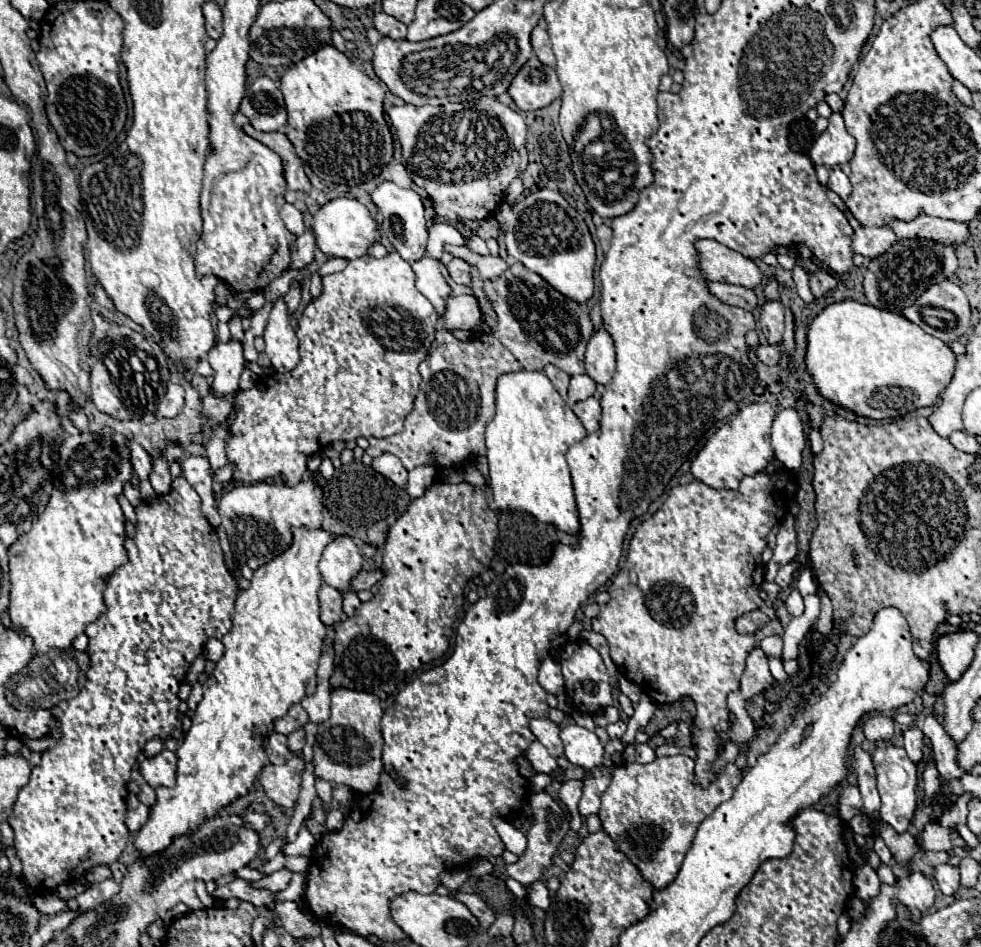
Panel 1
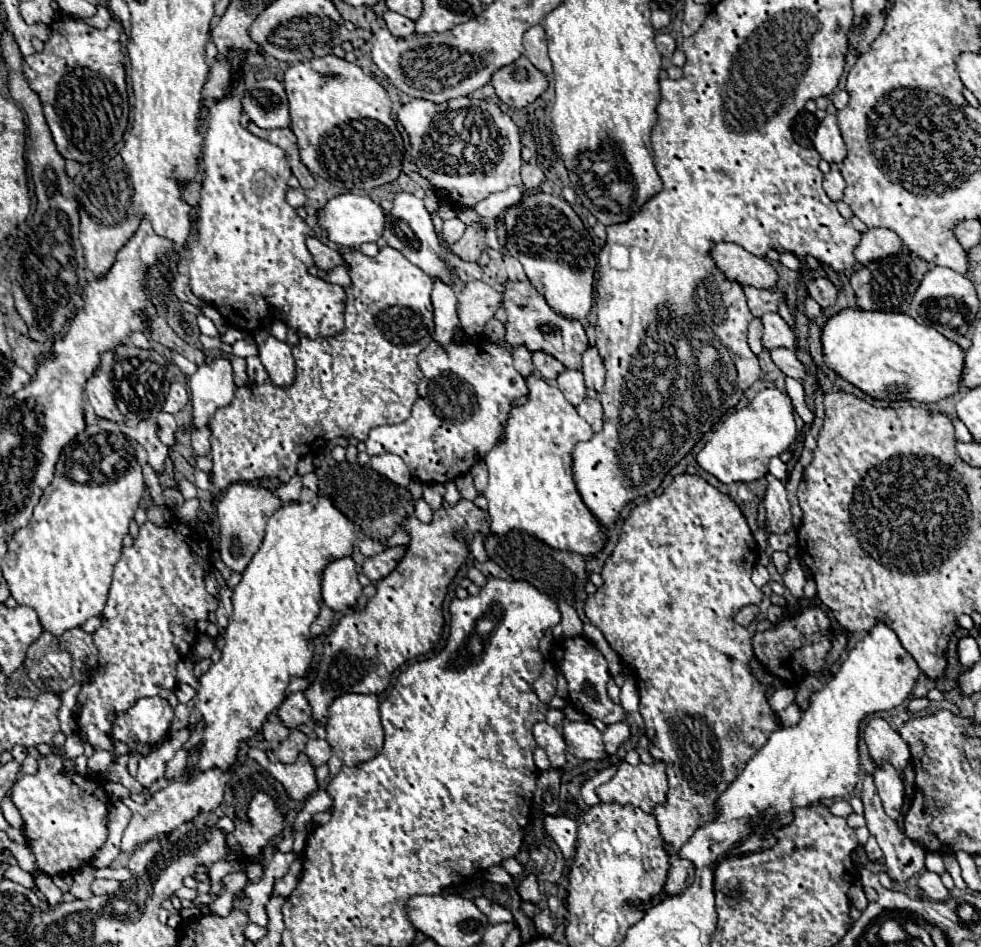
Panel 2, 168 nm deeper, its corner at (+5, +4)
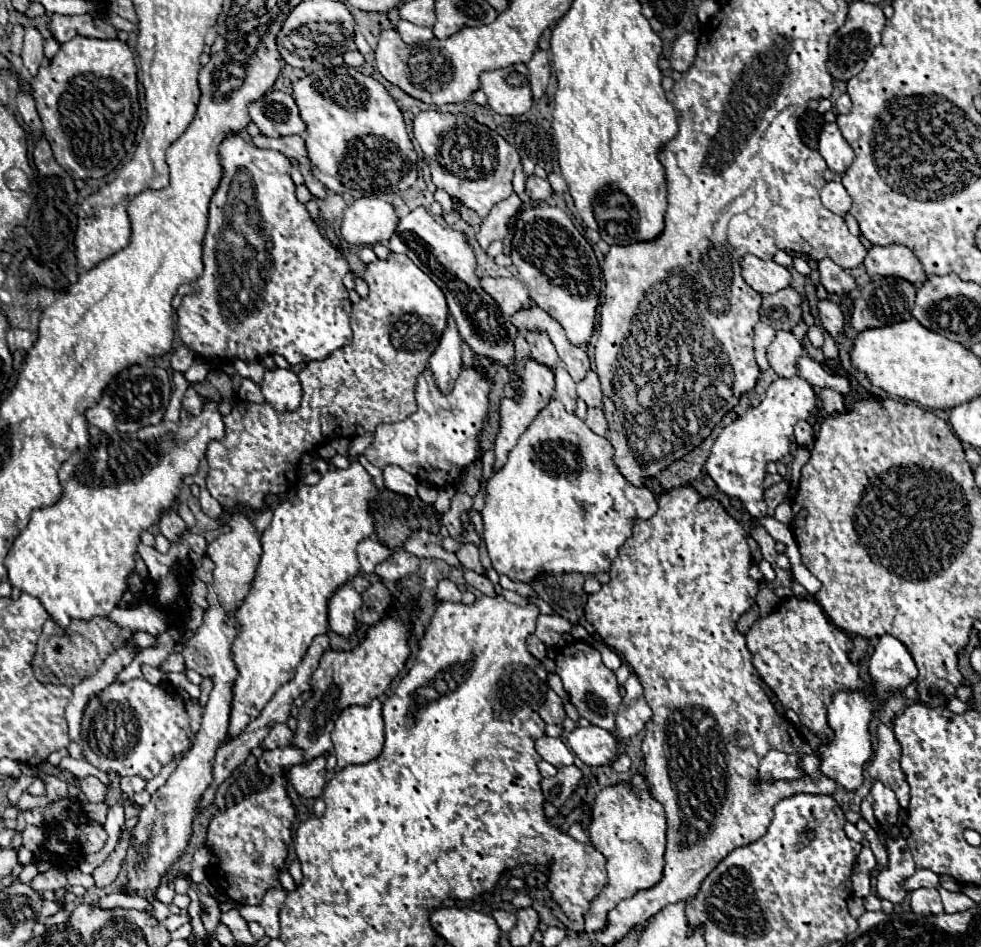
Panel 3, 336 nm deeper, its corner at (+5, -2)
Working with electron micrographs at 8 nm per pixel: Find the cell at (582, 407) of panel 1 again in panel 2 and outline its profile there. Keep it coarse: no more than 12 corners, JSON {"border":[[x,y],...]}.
{"border":[[585,399],[577,413],[595,433],[603,427],[603,409],[597,399]]}

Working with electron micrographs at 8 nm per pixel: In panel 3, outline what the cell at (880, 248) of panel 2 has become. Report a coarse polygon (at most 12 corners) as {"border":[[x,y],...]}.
{"border":[[873,245],[863,261],[869,275],[927,279],[913,251]]}

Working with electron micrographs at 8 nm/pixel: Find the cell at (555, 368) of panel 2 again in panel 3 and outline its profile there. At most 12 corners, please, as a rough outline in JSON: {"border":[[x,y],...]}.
{"border":[[527,333],[531,357],[555,369],[557,351],[545,333]]}

